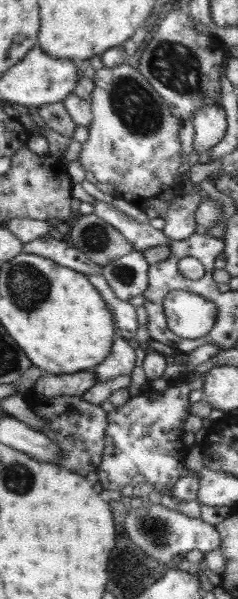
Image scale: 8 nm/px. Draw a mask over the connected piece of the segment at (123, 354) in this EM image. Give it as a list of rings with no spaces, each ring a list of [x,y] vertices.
[[[117,338],[113,342],[111,353],[93,368],[97,382],[111,382],[117,376],[129,376],[135,368],[136,355],[127,340]]]

